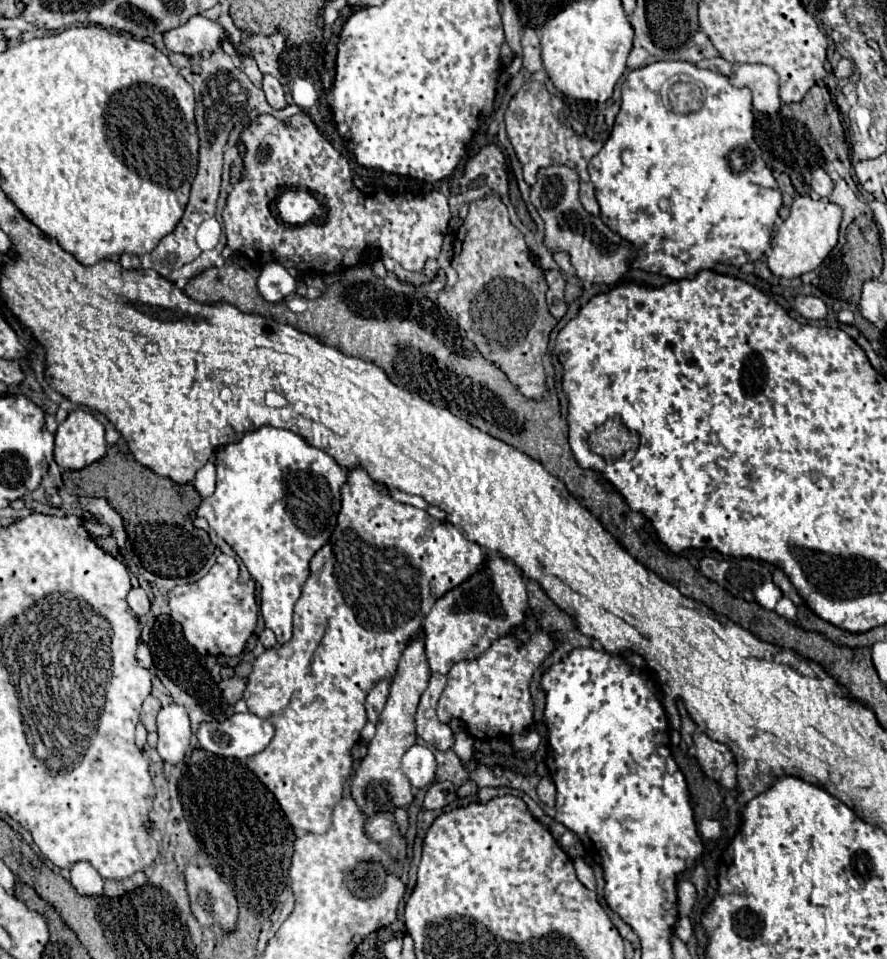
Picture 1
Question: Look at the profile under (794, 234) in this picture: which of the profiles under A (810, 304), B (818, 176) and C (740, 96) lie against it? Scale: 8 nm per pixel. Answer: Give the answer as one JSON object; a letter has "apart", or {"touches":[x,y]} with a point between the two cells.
{"A":"apart","B":{"touches":[819,197]},"C":{"touches":[770,241]}}

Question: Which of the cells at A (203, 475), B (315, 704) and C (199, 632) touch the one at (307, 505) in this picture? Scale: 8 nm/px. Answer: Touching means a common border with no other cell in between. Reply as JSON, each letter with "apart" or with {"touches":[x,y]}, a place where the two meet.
{"A":{"touches":[215,480]},"B":{"touches":[312,557]},"C":{"touches":[255,582]}}

